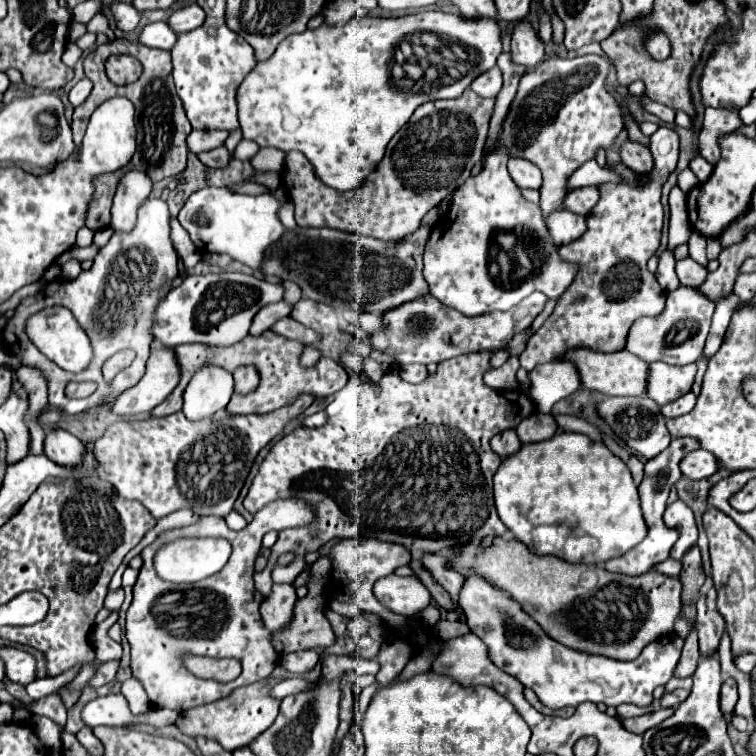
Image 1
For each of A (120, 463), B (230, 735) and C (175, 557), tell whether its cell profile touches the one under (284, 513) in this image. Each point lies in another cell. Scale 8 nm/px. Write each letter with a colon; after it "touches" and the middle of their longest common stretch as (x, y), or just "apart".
A: touches (212, 514)
B: touches (225, 695)
C: touches (191, 538)

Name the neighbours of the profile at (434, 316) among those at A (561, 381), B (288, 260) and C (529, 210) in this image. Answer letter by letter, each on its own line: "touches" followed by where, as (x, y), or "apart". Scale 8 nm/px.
A: apart
B: touches (404, 302)
C: touches (489, 311)

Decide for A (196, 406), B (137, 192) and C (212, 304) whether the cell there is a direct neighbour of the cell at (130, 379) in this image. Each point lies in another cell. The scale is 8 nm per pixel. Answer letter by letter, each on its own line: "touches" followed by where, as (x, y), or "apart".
A: apart
B: touches (136, 218)
C: touches (151, 317)

